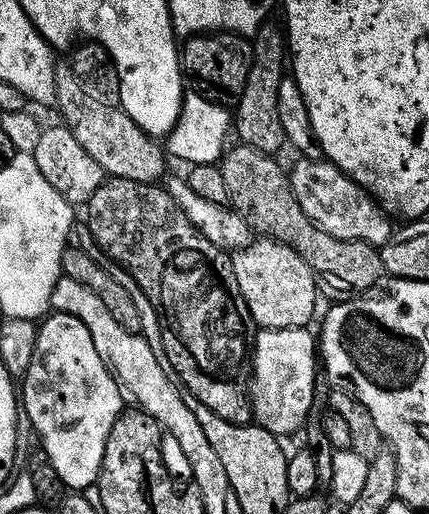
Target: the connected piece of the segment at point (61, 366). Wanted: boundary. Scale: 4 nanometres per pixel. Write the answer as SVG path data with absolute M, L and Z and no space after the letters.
M48 313L38 323L33 360L21 375L21 410L39 433L39 442L68 491L83 492L98 483L109 432L124 406L119 383L97 356L89 328L77 316Z

